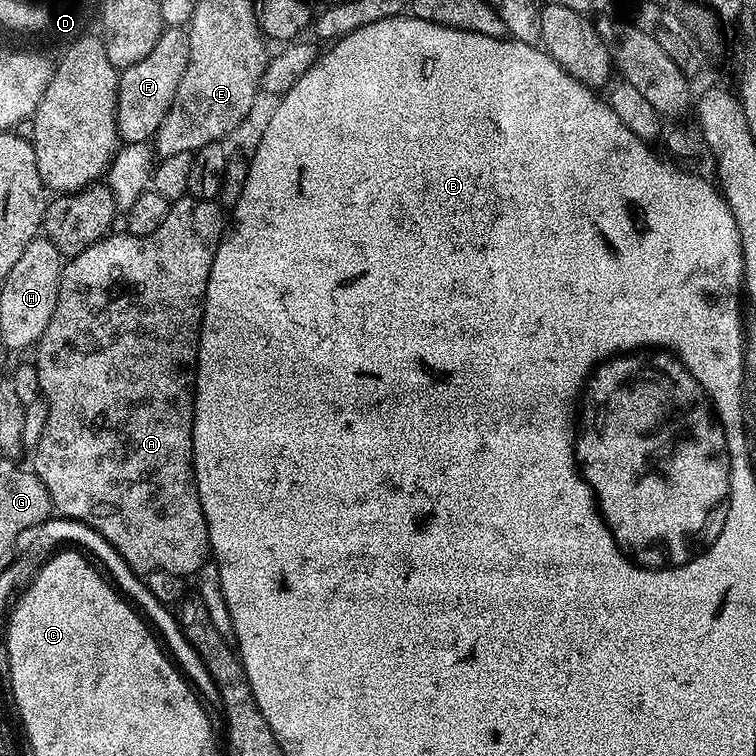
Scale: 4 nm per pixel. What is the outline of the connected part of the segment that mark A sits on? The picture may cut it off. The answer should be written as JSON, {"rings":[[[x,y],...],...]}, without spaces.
{"rings":[[[181,196],[168,205],[166,219],[154,234],[130,236],[109,234],[86,246],[77,256],[63,265],[57,292],[57,304],[50,317],[37,350],[38,382],[40,394],[48,404],[49,416],[44,436],[34,447],[36,477],[44,483],[52,499],[53,509],[61,517],[80,520],[90,525],[106,538],[122,554],[122,558],[141,578],[152,571],[165,571],[185,578],[195,577],[204,561],[209,559],[208,527],[202,514],[202,502],[198,498],[196,471],[192,465],[192,427],[194,426],[194,402],[196,401],[196,363],[200,345],[200,327],[204,313],[206,286],[210,278],[210,266],[214,254],[226,231],[226,212],[216,200],[199,200],[193,196]]]}

